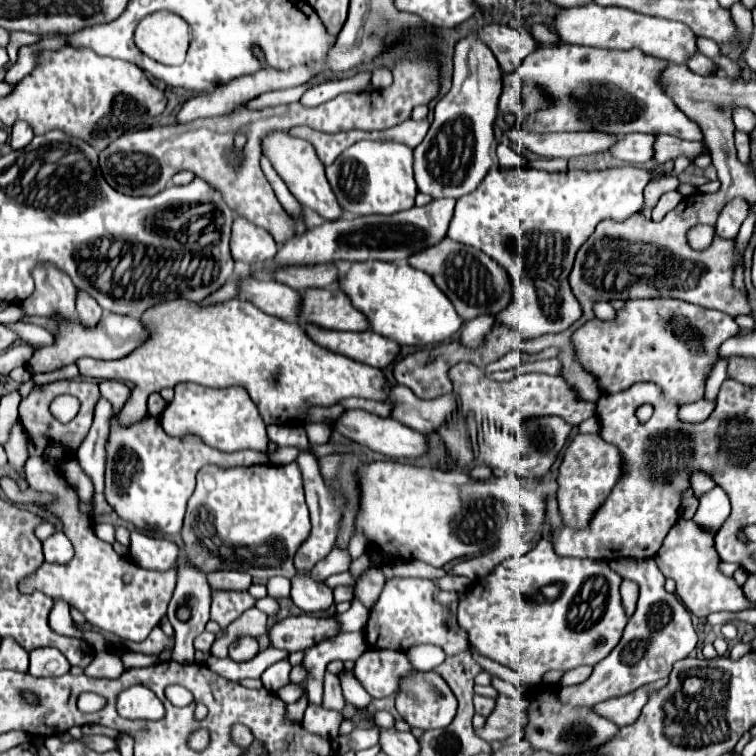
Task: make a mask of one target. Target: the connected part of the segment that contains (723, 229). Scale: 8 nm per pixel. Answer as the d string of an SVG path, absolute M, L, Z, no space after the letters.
M731 199L731 203L727 203L727 207L723 207L723 211L719 213L715 233L723 239L735 239L747 215L749 215L749 203L745 199Z

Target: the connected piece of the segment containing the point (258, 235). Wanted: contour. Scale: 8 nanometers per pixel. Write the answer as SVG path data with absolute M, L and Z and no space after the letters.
M235 217L231 233L231 255L237 263L263 263L273 259L277 251L279 247L275 239L265 229L249 223L247 219Z

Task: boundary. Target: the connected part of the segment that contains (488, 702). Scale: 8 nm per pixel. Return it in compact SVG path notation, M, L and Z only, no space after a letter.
M475 695L475 711L477 713L481 713L481 715L489 715L491 711L493 711L493 707L495 707L495 699L491 699L491 697L481 697L481 695Z

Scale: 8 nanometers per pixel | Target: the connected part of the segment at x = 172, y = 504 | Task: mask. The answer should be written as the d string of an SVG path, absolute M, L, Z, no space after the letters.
M113 417L111 421L111 437L109 437L109 445L107 445L107 471L105 471L105 497L107 503L115 509L115 513L133 523L139 529L157 529L165 535L175 535L181 531L183 525L183 515L187 509L187 501L191 497L196 484L196 474L203 465L217 465L218 467L237 467L237 465L259 465L259 463L267 463L265 455L255 453L255 451L241 451L241 453L223 453L211 447L205 447L199 439L173 439L169 437L161 425L159 419L149 417L143 423L129 427L129 429L121 429L117 427L117 421Z

